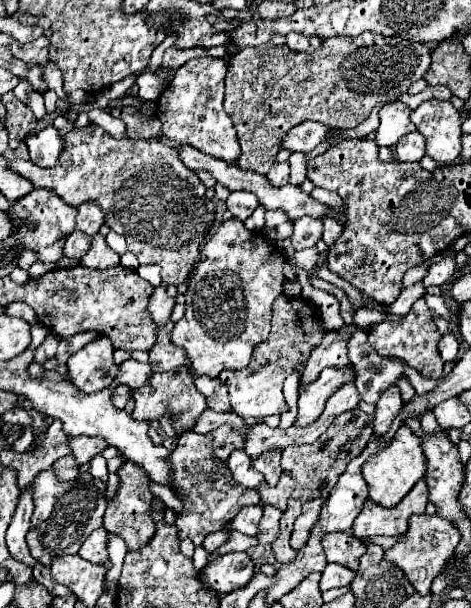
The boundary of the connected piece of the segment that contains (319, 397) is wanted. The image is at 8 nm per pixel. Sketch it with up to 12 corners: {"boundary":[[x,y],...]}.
{"boundary":[[324,368],[302,388],[294,426],[310,426],[326,400],[356,372]]}

